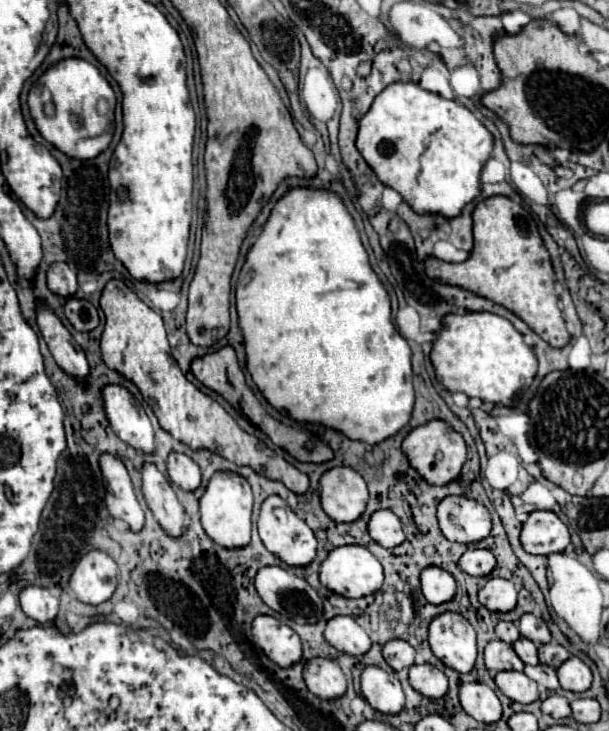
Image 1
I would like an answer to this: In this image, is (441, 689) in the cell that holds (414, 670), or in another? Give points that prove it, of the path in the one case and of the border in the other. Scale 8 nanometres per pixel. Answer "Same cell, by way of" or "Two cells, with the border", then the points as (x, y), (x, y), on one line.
Same cell, by way of (431, 678)

